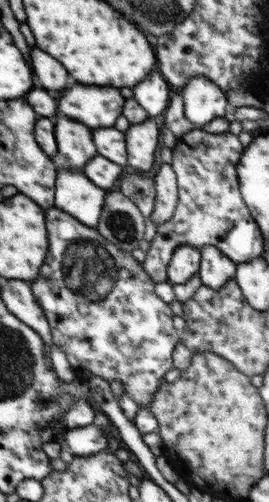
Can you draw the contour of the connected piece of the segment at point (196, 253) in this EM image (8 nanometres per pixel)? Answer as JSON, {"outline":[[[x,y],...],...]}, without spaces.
{"outline":[[[182,245],[174,251],[173,259],[167,268],[167,282],[171,284],[182,284],[193,275],[197,274],[201,268],[201,249]]]}

